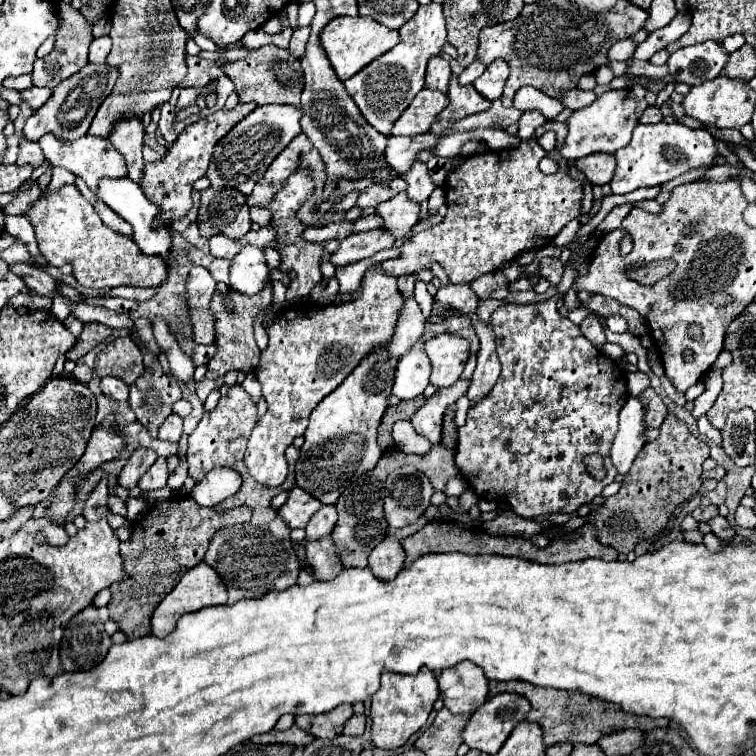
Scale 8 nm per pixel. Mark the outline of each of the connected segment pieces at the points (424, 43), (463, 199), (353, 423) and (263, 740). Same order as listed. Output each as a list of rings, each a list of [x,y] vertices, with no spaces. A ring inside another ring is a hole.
[[[430,3],[422,5],[416,15],[402,25],[400,29],[400,45],[396,49],[380,55],[372,65],[364,67],[364,71],[356,73],[348,81],[344,81],[348,95],[356,101],[364,119],[382,135],[392,135],[392,125],[404,113],[404,109],[412,103],[416,93],[424,89],[426,63],[430,57],[440,53],[440,47],[446,43],[446,21],[442,15],[442,5]]]
[[[548,121],[538,127],[532,139],[522,141],[514,149],[484,151],[462,157],[460,165],[446,177],[446,203],[448,213],[442,223],[420,231],[418,237],[400,247],[396,259],[388,259],[380,265],[386,275],[402,277],[412,275],[418,269],[438,263],[452,283],[470,283],[484,273],[498,271],[512,263],[518,255],[546,247],[560,229],[580,217],[582,183],[570,177],[568,161],[560,157],[568,127],[564,123]],[[554,129],[558,135],[556,149],[544,151],[538,143],[546,131]],[[542,157],[558,159],[558,173],[544,175],[538,169]]]
[[[390,345],[374,347],[372,353],[368,353],[364,361],[360,361],[360,365],[344,379],[340,389],[332,391],[312,411],[310,425],[304,433],[306,441],[296,463],[296,485],[314,495],[318,501],[326,505],[336,503],[356,477],[376,467],[380,459],[380,447],[376,443],[378,425],[388,409],[396,363],[398,357],[390,357]]]
[[[292,725],[292,727],[286,729],[286,731],[276,731],[276,729],[272,729],[272,731],[264,733],[264,735],[254,735],[252,741],[254,741],[254,743],[260,743],[260,745],[290,743],[290,745],[300,745],[300,747],[304,747],[304,745],[312,743],[314,737],[312,737],[310,733],[304,733],[298,725]]]

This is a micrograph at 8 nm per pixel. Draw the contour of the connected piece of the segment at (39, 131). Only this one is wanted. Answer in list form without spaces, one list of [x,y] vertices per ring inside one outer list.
[[[88,63],[78,73],[64,79],[60,87],[52,91],[50,101],[46,101],[46,105],[42,105],[32,117],[28,117],[28,121],[24,123],[24,137],[30,141],[38,141],[42,135],[52,133],[60,141],[76,141],[78,137],[86,135],[92,123],[92,117],[96,115],[96,109],[100,107],[104,97],[108,97],[108,93],[112,91],[116,77],[118,73],[110,65]]]

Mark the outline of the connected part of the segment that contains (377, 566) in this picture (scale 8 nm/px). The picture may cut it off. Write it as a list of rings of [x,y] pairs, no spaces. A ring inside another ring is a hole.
[[[386,537],[370,553],[370,569],[382,581],[392,581],[404,569],[406,553],[396,537]]]

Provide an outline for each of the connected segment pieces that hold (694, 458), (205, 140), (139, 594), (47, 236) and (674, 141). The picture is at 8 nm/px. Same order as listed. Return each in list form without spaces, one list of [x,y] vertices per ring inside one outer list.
[[[668,413],[660,427],[658,439],[650,441],[640,451],[640,457],[634,461],[632,469],[624,475],[626,479],[622,481],[620,491],[604,499],[604,503],[590,513],[588,523],[596,525],[598,541],[614,547],[618,553],[630,553],[640,541],[662,533],[674,509],[698,493],[702,485],[702,463],[708,457],[710,447],[702,439],[694,437],[684,421]]]
[[[238,103],[234,109],[220,109],[192,125],[188,125],[180,137],[176,139],[176,143],[172,145],[172,149],[166,151],[166,155],[160,161],[148,163],[144,167],[144,177],[142,177],[142,187],[144,187],[144,195],[150,197],[150,201],[154,205],[162,207],[162,215],[160,219],[170,223],[174,219],[184,217],[190,207],[192,207],[192,185],[196,179],[206,175],[210,157],[212,157],[212,147],[238,123],[242,121],[246,115],[250,115],[256,109],[254,103]]]
[[[190,495],[172,497],[164,503],[152,505],[148,513],[134,523],[132,539],[120,545],[120,553],[124,559],[124,579],[110,587],[110,619],[118,623],[120,631],[124,631],[128,639],[148,635],[150,619],[156,605],[176,587],[176,583],[188,569],[202,563],[214,533],[222,527],[248,523],[250,519],[252,511],[246,506],[220,513],[218,509],[200,507]]]
[[[66,185],[66,187],[58,189],[58,191],[42,189],[42,197],[30,207],[26,217],[30,219],[30,223],[32,223],[34,231],[36,231],[38,249],[48,259],[48,263],[52,267],[62,267],[64,263],[70,263],[72,265],[72,275],[76,277],[76,281],[84,289],[102,291],[102,289],[114,289],[114,287],[120,287],[120,285],[158,287],[168,277],[168,267],[164,265],[164,261],[160,257],[148,257],[148,255],[140,253],[140,249],[132,241],[132,237],[126,237],[126,235],[120,235],[120,233],[108,229],[102,223],[102,219],[96,213],[96,209],[82,197],[82,193],[74,185]]]
[[[638,123],[632,135],[632,141],[614,153],[616,157],[616,173],[610,183],[612,193],[624,195],[640,187],[656,187],[662,185],[682,173],[688,173],[698,167],[714,167],[718,157],[716,139],[706,129],[690,129],[682,123],[656,123],[642,125]]]

